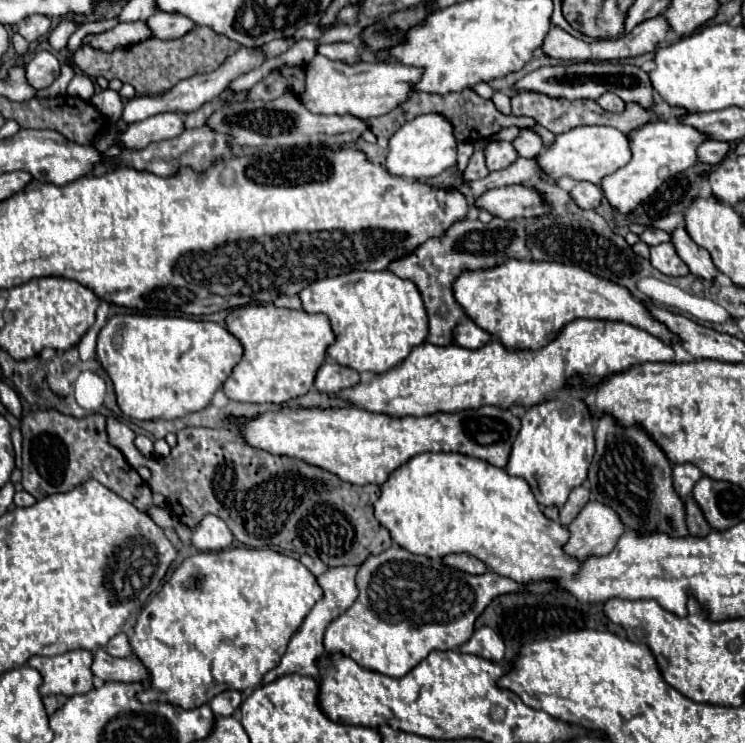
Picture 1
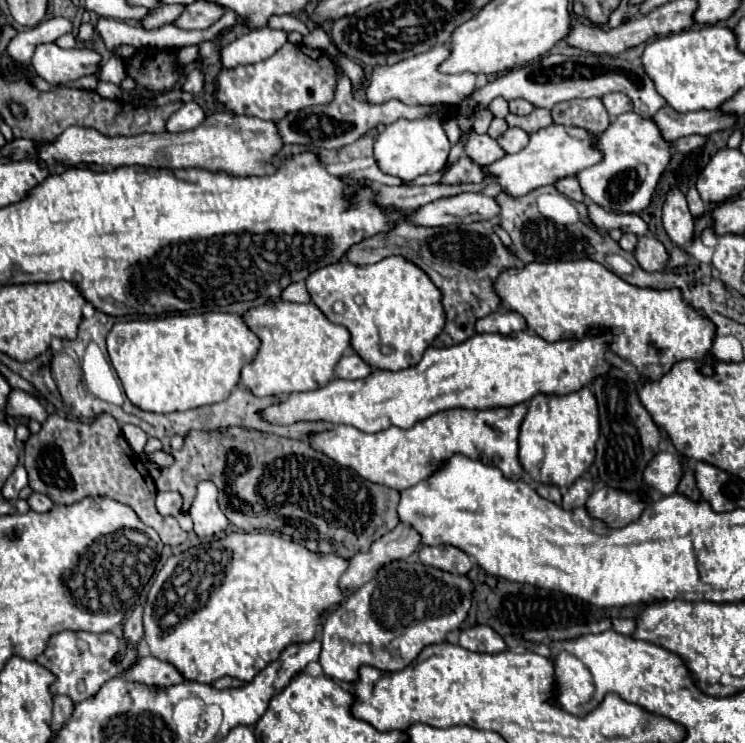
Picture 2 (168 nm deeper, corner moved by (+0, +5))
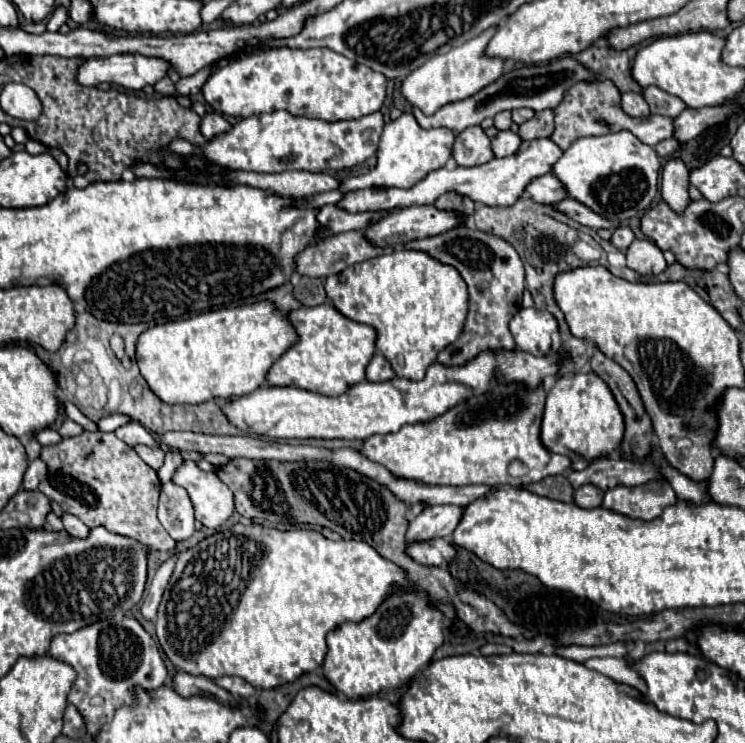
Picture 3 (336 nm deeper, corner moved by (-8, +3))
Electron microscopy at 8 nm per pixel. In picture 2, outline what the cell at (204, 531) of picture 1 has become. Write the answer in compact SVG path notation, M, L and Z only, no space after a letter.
M200 482L194 502L190 506L190 516L194 522L194 532L200 538L220 536L228 528L228 518L218 508L218 490L212 482Z

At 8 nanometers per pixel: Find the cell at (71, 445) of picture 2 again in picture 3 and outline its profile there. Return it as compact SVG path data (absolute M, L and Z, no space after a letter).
M82 432L74 438L64 438L56 446L44 446L40 458L48 464L48 476L40 482L40 492L74 514L86 526L104 526L106 530L134 538L148 546L150 552L174 550L178 544L162 530L156 518L160 480L126 442L114 432Z

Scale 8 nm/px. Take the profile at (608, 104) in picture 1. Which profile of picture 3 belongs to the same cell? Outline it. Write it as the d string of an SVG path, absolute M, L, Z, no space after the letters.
M636 92L622 94L622 110L632 118L644 118L650 114L648 102L642 98L642 94L636 94Z

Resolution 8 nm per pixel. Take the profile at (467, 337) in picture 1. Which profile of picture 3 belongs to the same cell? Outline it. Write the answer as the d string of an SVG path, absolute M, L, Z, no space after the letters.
M522 308L510 320L510 332L520 350L546 356L552 350L552 334L558 332L558 320L548 310Z

